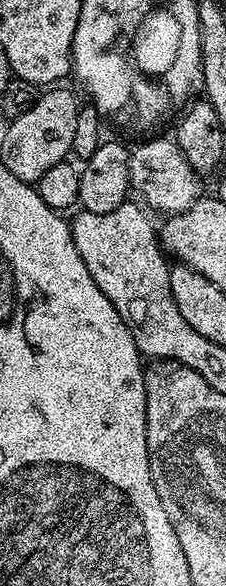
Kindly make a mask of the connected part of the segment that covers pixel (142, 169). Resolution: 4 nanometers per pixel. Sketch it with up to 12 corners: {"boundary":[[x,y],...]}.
{"boundary":[[170,138],[130,148],[129,177],[152,212],[176,215],[204,194]]}

